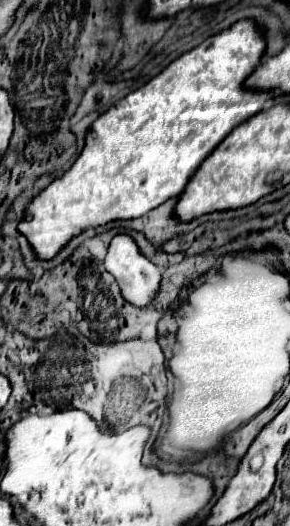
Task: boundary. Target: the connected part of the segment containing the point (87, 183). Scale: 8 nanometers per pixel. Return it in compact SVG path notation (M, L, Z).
M238 21L230 29L208 37L196 49L174 59L146 85L132 91L124 99L118 99L108 111L104 111L88 127L84 149L80 151L80 157L74 161L74 165L64 175L56 177L46 189L34 195L34 199L24 209L24 219L18 225L18 231L28 239L36 259L50 261L70 243L70 239L82 231L90 227L102 227L112 221L142 217L164 201L176 197L176 193L182 193L192 173L218 147L218 143L242 121L270 105L270 99L274 97L272 93L250 91L244 87L246 77L260 63L264 45L264 37L252 21Z

